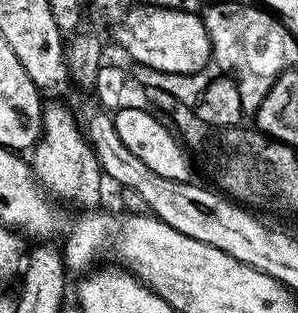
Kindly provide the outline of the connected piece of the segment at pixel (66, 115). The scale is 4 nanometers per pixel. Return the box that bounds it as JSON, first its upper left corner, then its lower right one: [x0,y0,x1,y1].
[28,103,104,210]

